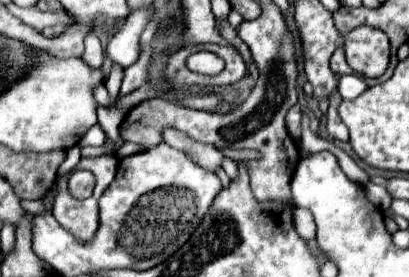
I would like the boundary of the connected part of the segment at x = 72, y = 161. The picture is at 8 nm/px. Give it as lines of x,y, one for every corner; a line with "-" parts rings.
75,145
71,147
69,150
67,150
67,156
63,163
60,165
57,176
60,177
62,175
65,175
69,171
71,171
76,165
79,163
81,159
81,147
78,145

